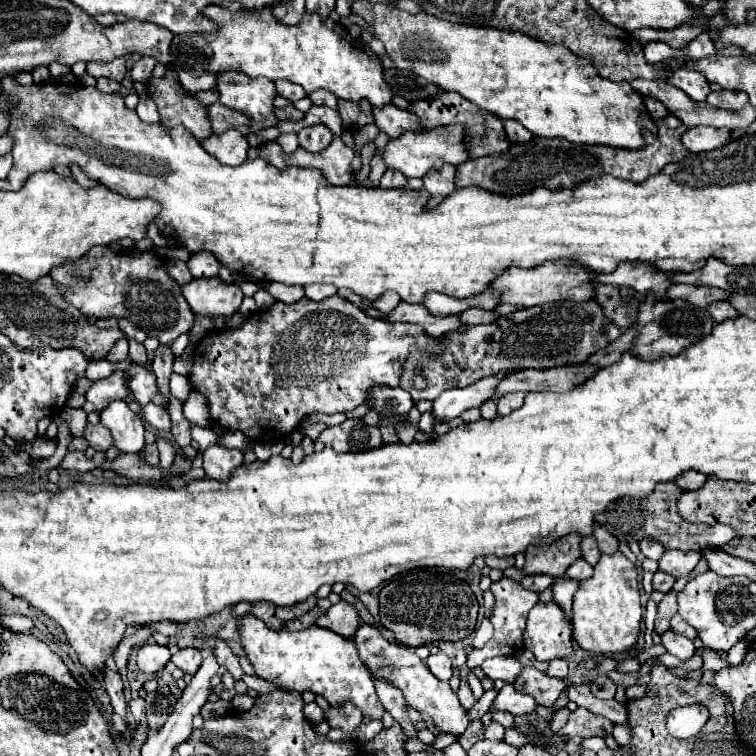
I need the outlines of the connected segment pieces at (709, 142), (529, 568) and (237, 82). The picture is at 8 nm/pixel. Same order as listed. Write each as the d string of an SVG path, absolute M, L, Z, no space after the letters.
M696 126L696 128L690 128L690 130L682 136L682 144L684 144L690 152L706 152L706 150L714 150L714 148L718 148L718 146L728 144L732 132L734 132L732 128Z
M572 532L552 544L530 546L526 550L524 574L548 574L552 578L564 576L568 566L574 560L582 558L580 542L582 542L582 536Z
M222 72L218 76L216 90L220 92L222 104L252 118L252 132L278 124L276 116L272 114L276 90L270 80L250 78L242 72Z

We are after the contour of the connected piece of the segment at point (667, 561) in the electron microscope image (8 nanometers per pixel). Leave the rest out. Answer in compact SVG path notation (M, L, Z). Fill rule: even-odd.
M666 550L658 562L658 570L678 578L688 576L700 560L700 552L680 552L680 550Z

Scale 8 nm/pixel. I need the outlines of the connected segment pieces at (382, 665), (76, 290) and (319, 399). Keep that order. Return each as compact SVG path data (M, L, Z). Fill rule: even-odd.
M360 624L358 626L358 630L354 634L354 644L356 644L356 650L358 650L362 662L366 664L366 668L370 670L370 674L374 678L386 680L388 684L394 684L394 686L398 686L402 690L406 706L418 710L420 714L430 716L434 726L444 734L454 734L456 738L464 734L464 730L470 724L470 718L468 718L466 710L462 708L462 704L458 702L456 692L450 688L448 682L442 682L442 680L434 678L434 674L430 674L426 662L420 660L414 654L412 648L388 642L380 634L380 630L370 626L370 624Z
M98 248L98 258L92 258L92 268L82 270L82 262L66 262L58 268L52 270L52 278L56 284L60 284L66 292L66 300L72 302L84 316L96 316L96 318L130 318L138 328L146 330L148 336L156 336L162 344L172 344L180 334L190 332L194 324L194 312L190 310L186 298L182 296L180 286L170 278L168 266L162 258L158 258L154 252L126 252L126 254L116 254L108 248Z
M330 296L320 302L302 298L294 304L276 302L264 312L258 310L240 328L210 332L196 346L190 382L208 398L210 416L216 424L230 432L240 430L256 442L282 440L298 430L304 418L316 412L350 412L368 400L368 392L374 386L396 388L400 384L402 366L412 348L432 356L438 356L444 350L442 344L428 336L418 324L370 318L358 306L340 296Z

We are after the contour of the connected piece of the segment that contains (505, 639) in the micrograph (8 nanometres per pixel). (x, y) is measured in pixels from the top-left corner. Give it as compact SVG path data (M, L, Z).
M502 578L500 582L494 582L490 590L492 590L492 594L496 598L494 610L492 610L492 616L490 616L490 622L494 626L494 636L480 650L474 648L468 654L466 666L470 670L478 668L486 658L494 658L494 656L516 656L522 650L522 634L524 634L528 610L538 602L538 594L536 592L526 590L520 582L514 582L512 578Z

